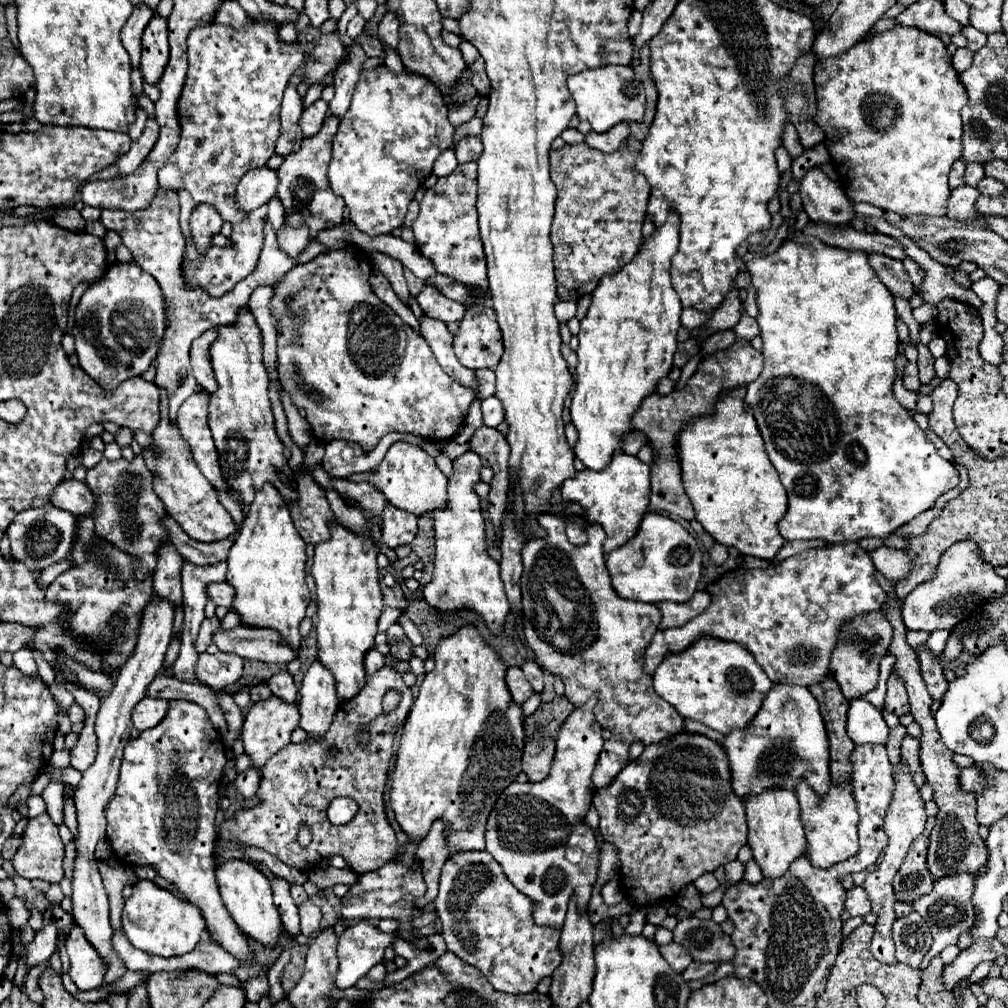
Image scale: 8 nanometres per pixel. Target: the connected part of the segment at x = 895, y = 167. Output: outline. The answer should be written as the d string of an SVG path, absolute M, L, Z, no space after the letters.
M894 26L892 30L886 30L882 34L876 34L868 42L858 42L850 50L834 56L834 58L824 58L818 60L814 66L814 86L816 86L816 124L824 130L824 146L830 152L832 164L836 166L838 180L848 194L850 202L868 202L872 206L878 206L886 212L896 212L902 216L910 214L922 214L922 216L944 216L946 206L948 206L948 172L956 160L962 158L962 120L960 120L960 108L966 104L966 94L964 94L964 84L960 84L958 72L954 70L950 62L950 54L946 50L946 44L928 32L920 32L918 28L904 28L904 26Z

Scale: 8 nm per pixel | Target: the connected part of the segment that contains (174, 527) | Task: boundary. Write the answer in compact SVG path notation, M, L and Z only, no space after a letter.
M170 516L164 520L164 524L166 524L168 532L170 532L172 544L182 554L182 558L188 560L188 562L192 562L192 564L196 564L196 566L224 562L228 558L228 552L230 552L228 548L232 546L232 542L236 540L236 536L240 534L240 526L236 526L234 534L226 542L203 543L189 538L178 523L173 518L170 518Z

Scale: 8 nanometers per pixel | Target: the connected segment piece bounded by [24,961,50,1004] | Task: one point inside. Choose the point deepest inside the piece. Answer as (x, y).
(31, 987)

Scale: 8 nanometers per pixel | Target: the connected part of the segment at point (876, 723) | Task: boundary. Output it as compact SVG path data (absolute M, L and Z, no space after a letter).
M852 700L848 710L848 736L854 744L886 744L888 726L880 708L866 700Z

